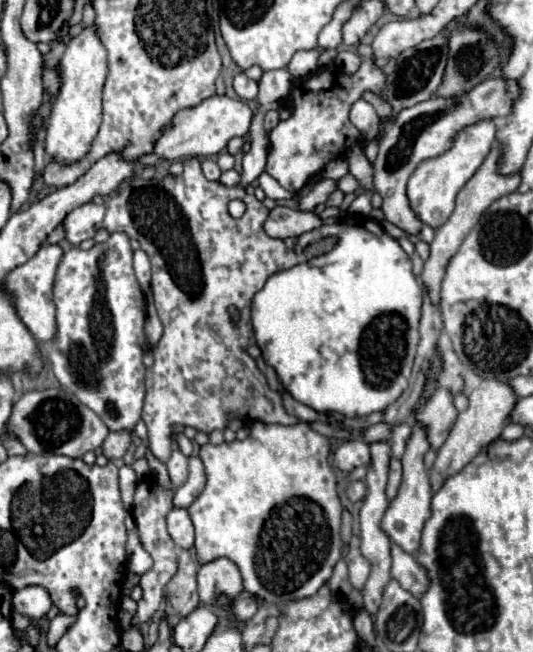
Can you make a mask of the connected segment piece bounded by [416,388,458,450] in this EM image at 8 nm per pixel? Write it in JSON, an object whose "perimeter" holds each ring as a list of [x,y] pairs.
{"perimeter":[[[436,388],[434,394],[426,400],[424,408],[416,412],[416,420],[426,426],[428,440],[434,450],[438,450],[444,444],[444,440],[448,438],[448,434],[456,422],[458,410],[454,408],[452,400],[454,398],[452,398],[450,390]]]}

